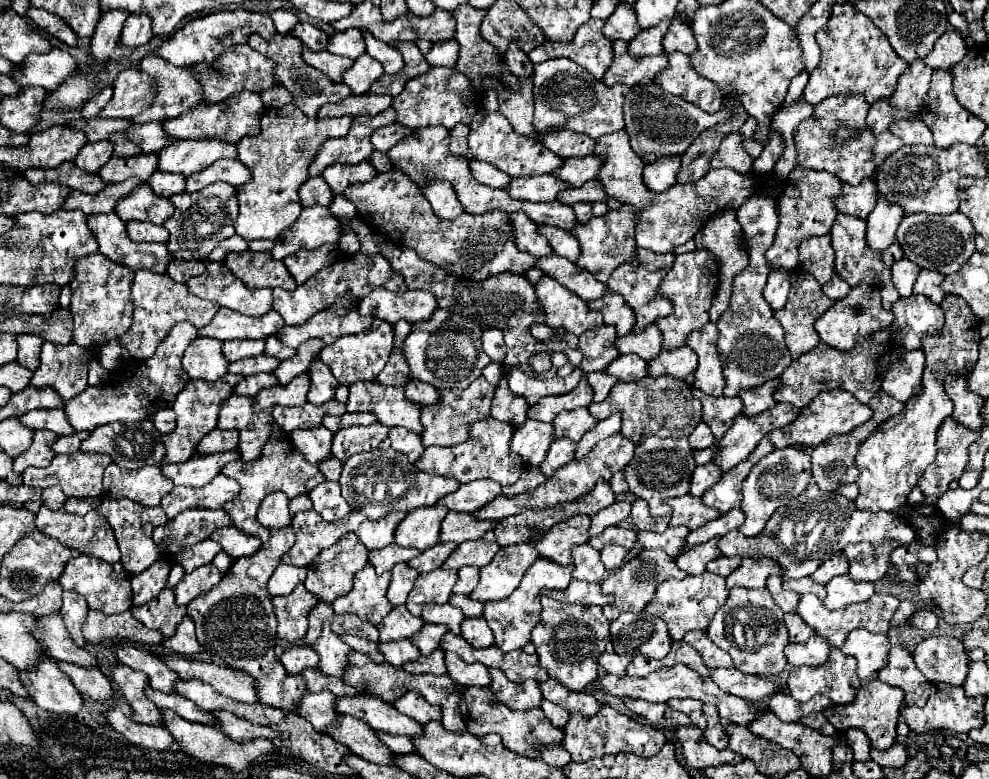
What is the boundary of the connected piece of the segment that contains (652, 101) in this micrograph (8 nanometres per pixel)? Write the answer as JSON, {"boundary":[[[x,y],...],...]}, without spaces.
{"boundary":[[[642,83],[642,85],[636,85],[634,89],[628,89],[626,101],[624,101],[626,131],[632,133],[630,145],[644,163],[654,163],[660,157],[682,155],[702,131],[710,129],[712,125],[724,123],[724,119],[728,119],[728,115],[732,111],[734,109],[730,105],[724,105],[714,115],[704,113],[698,107],[694,107],[692,103],[688,103],[688,101],[684,103],[684,99],[662,91],[654,83]]]}

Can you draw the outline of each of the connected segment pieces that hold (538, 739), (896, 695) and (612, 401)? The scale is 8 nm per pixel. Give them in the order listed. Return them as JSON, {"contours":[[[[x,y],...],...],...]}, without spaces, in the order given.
{"contours":[[[[468,687],[460,699],[460,711],[466,723],[466,731],[470,731],[472,735],[498,733],[502,737],[502,743],[518,755],[532,755],[532,759],[540,759],[540,749],[544,745],[560,745],[564,741],[564,731],[554,727],[550,719],[542,713],[542,709],[510,711],[500,701],[496,701],[490,687]]],[[[872,679],[872,681],[862,683],[862,687],[858,689],[856,699],[852,703],[834,705],[828,711],[824,711],[824,717],[836,727],[836,731],[844,733],[850,727],[858,727],[868,735],[870,745],[874,749],[888,749],[894,743],[894,737],[896,737],[896,723],[898,723],[902,699],[904,699],[904,695],[898,687],[886,685],[880,679]]],[[[644,377],[636,383],[618,381],[602,403],[592,403],[588,407],[590,415],[598,421],[608,419],[612,413],[622,413],[622,435],[632,443],[642,443],[650,435],[658,437],[684,437],[694,431],[702,421],[702,405],[692,397],[690,385],[686,381],[676,381],[672,377],[650,379]]]]}

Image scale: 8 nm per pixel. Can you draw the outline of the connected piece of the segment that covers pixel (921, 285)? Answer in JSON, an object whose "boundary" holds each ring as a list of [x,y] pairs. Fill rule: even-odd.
{"boundary":[[[920,271],[916,283],[914,283],[914,293],[922,293],[928,299],[932,299],[932,303],[940,303],[944,299],[944,291],[940,289],[944,275],[940,275],[938,271]]]}

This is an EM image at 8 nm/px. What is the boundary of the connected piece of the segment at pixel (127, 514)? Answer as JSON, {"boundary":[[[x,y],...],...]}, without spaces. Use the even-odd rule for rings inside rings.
{"boundary":[[[104,497],[100,501],[100,505],[96,507],[96,511],[100,511],[100,515],[104,515],[108,519],[110,527],[114,529],[114,535],[116,535],[116,541],[118,541],[118,547],[122,553],[120,561],[130,575],[138,575],[140,571],[146,571],[152,563],[156,563],[160,559],[160,549],[152,541],[152,531],[156,525],[162,525],[168,521],[162,507],[144,507],[144,505],[134,503],[130,499]]]}

